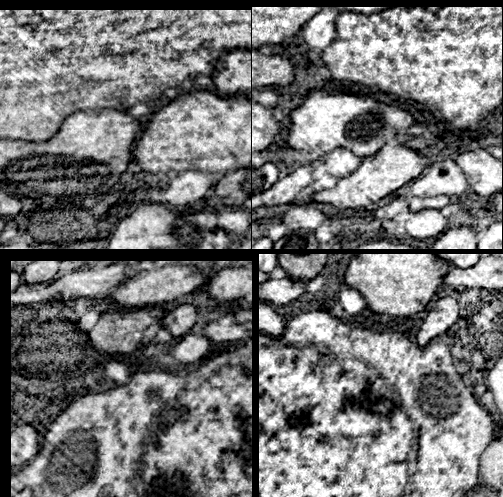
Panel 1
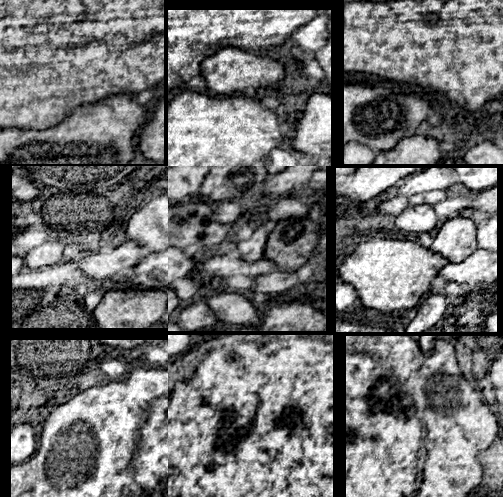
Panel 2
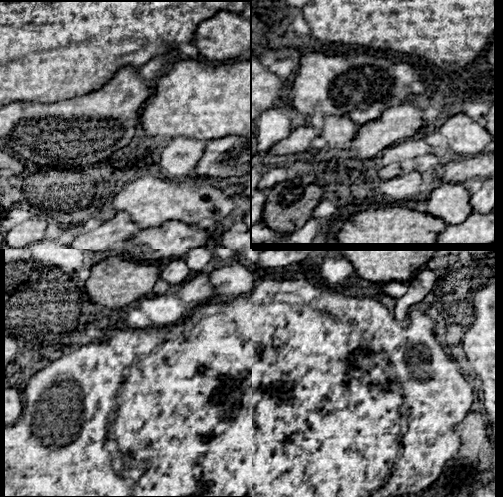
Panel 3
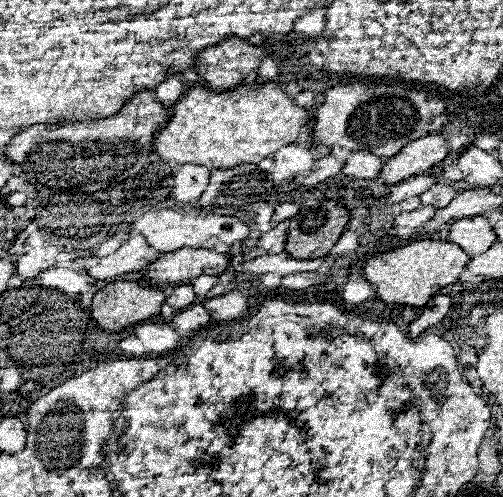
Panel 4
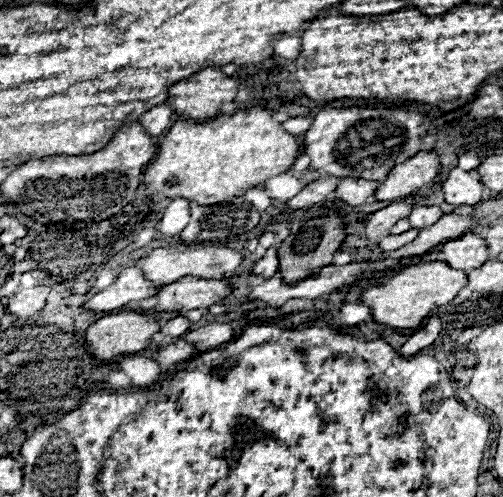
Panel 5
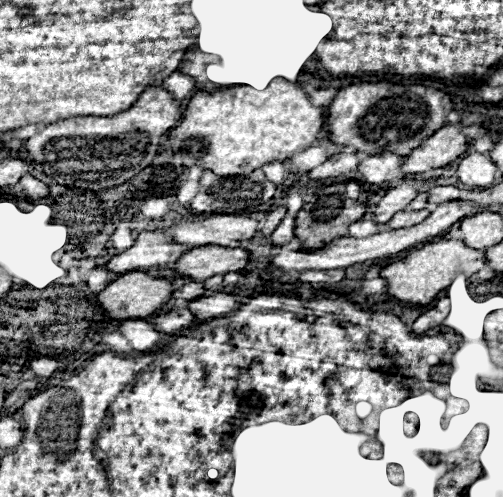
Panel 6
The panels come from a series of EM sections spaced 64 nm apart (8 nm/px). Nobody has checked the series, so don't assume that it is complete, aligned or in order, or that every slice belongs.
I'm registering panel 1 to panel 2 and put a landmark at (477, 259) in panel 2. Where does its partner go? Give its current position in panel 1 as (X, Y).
(490, 262)

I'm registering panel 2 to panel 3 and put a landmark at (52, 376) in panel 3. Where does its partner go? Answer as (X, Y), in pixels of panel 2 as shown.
(65, 413)

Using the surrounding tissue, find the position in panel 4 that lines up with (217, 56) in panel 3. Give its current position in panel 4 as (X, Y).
(226, 82)

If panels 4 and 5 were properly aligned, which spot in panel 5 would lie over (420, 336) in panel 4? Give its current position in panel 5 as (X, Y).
(412, 358)

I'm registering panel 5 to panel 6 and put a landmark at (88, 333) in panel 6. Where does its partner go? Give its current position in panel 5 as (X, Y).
(80, 370)

